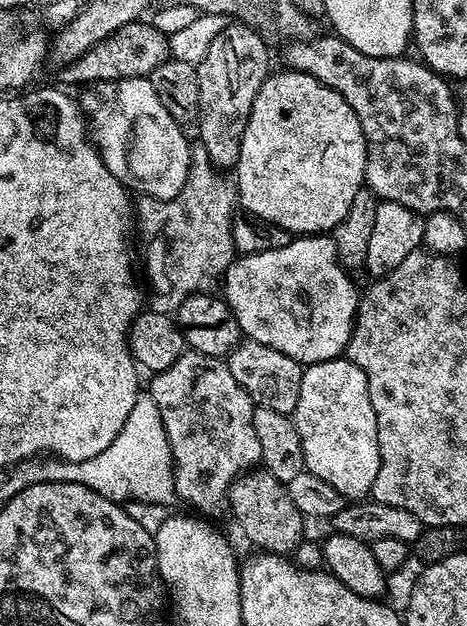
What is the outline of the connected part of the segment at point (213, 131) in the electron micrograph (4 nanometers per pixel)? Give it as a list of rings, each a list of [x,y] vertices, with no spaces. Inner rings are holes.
[[[230,25],[211,42],[207,49],[206,56],[201,63],[196,65],[197,76],[199,77],[199,113],[195,130],[198,131],[199,141],[207,149],[211,161],[218,168],[236,168],[237,158],[241,152],[243,133],[247,129],[247,121],[251,113],[251,105],[255,105],[255,97],[259,89],[265,84],[265,80],[271,74],[269,68],[269,51],[266,40],[262,39],[257,32],[244,25]]]

